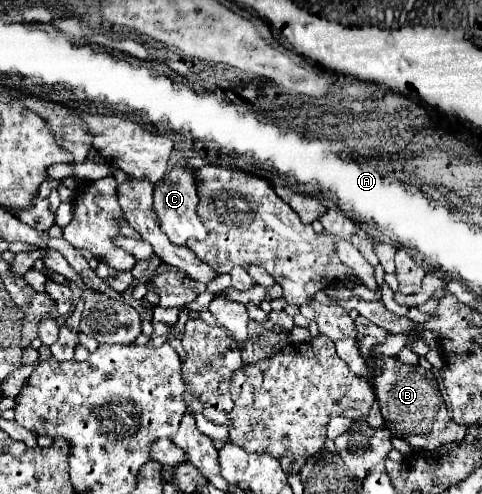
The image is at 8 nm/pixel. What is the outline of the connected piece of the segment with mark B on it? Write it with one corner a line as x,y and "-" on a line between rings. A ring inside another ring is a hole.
362,315
356,317
354,323
356,323
356,341
358,341
360,355
374,369
372,385
374,385
376,401
380,405
384,425
392,431
392,435
406,439
416,451
432,451
444,443
460,441
466,435
466,427
450,419
434,373
420,365
406,365
398,357
384,357
376,353
376,345
386,341
388,331
370,323

